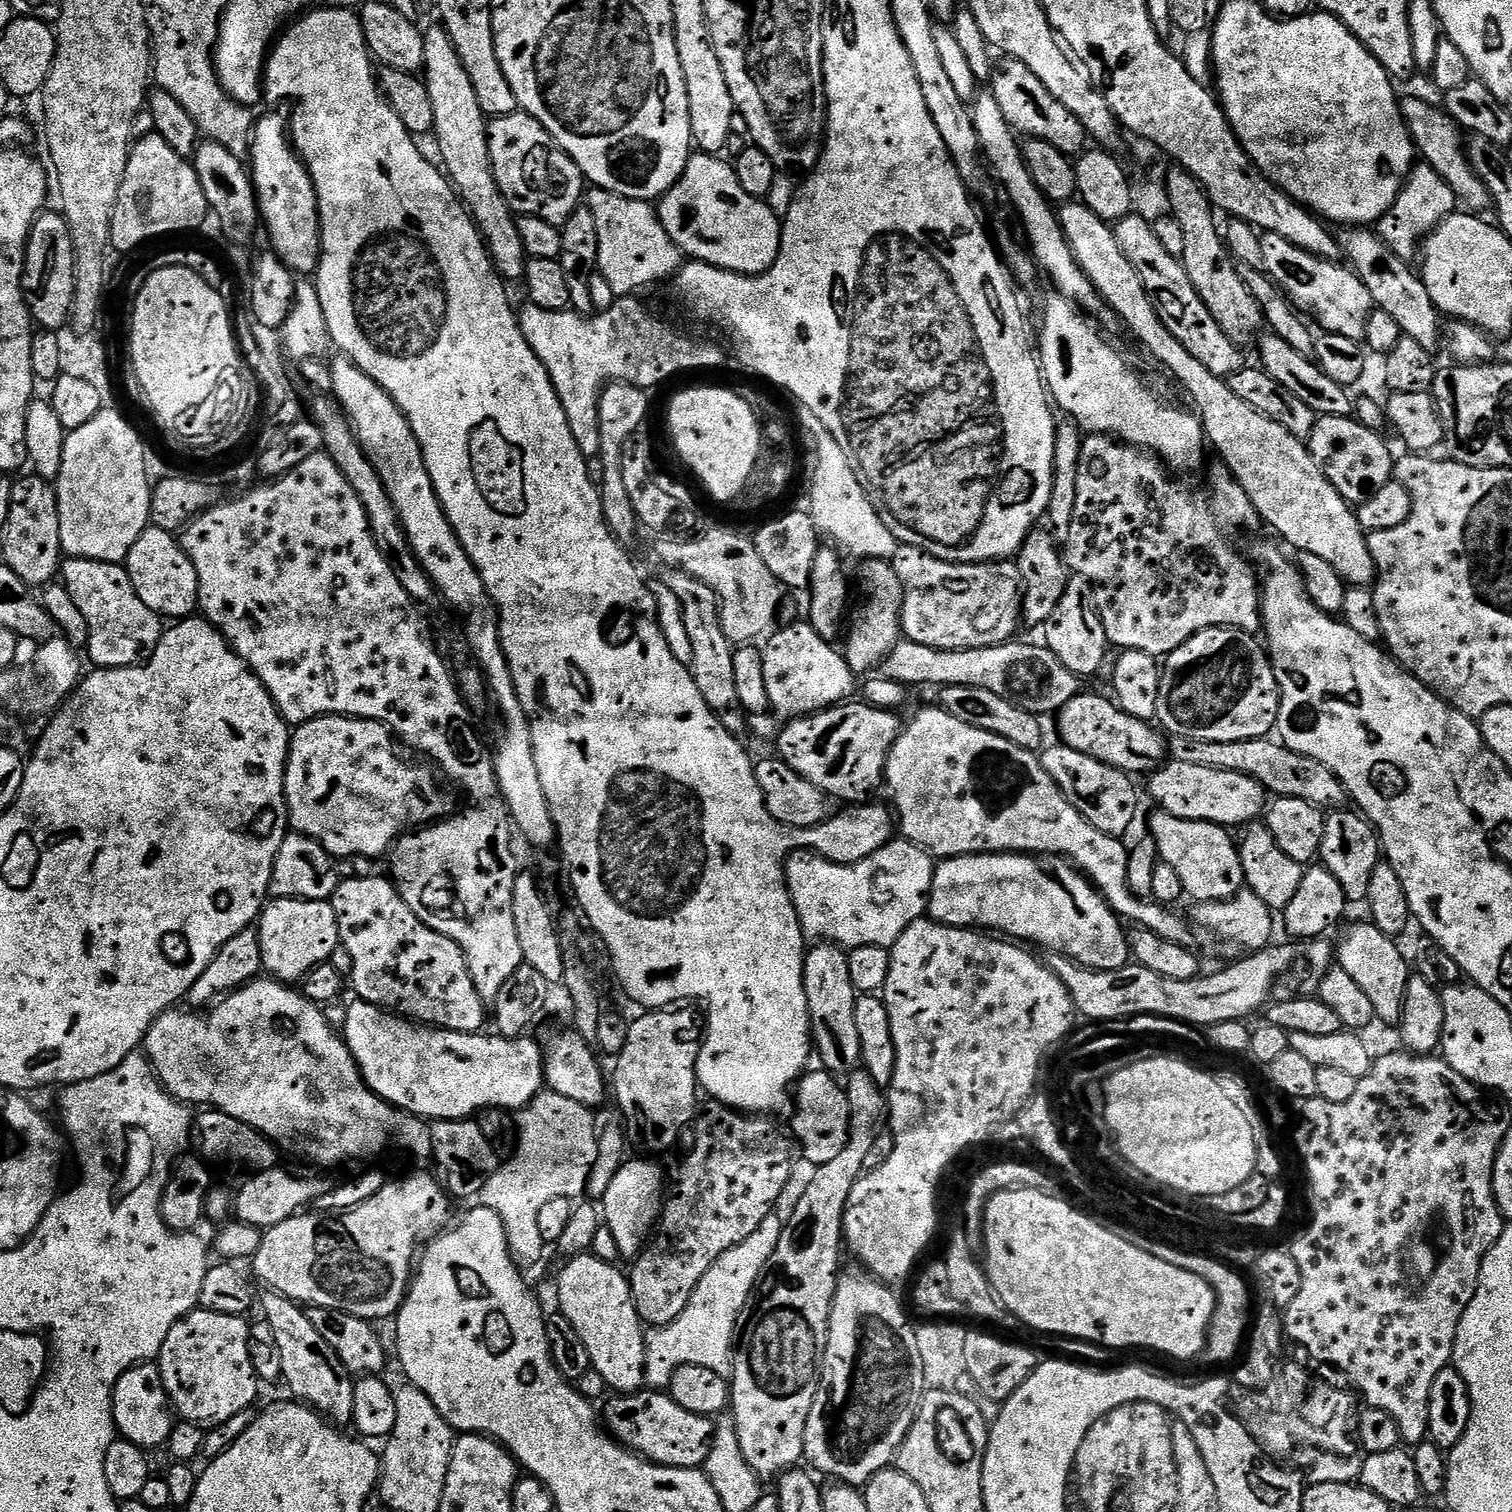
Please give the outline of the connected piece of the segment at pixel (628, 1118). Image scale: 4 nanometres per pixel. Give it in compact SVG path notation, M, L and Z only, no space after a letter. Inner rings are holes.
M648 1010L640 1015L644 1016L628 1025L626 1046L615 1057L616 1073L611 1073L610 1088L614 1096L616 1092L615 1107L626 1125L629 1141L644 1151L641 1153L656 1154L652 1152L674 1147L680 1131L697 1115L696 1059L701 1041L680 1028L676 1010Z

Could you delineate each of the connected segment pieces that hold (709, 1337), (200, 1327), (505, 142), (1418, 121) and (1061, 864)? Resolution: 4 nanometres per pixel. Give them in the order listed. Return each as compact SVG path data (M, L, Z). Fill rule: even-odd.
M773 1214L766 1217L762 1226L758 1226L758 1230L754 1230L754 1234L746 1238L746 1242L730 1246L730 1250L726 1250L726 1254L722 1254L722 1258L718 1258L718 1262L714 1262L710 1270L706 1270L706 1278L698 1282L698 1290L694 1290L690 1302L686 1302L686 1310L682 1310L682 1314L678 1314L674 1322L661 1328L649 1327L645 1331L644 1378L649 1389L667 1389L672 1383L673 1374L687 1364L706 1366L706 1370L714 1370L714 1374L731 1377L734 1345L738 1340L738 1325L741 1323L740 1311L749 1307L760 1277L768 1267L768 1259L778 1246L785 1225L785 1221L779 1220L778 1216Z
M197 1310L183 1316L170 1330L170 1334L166 1334L166 1342L158 1357L158 1367L168 1398L175 1411L180 1416L184 1415L181 1417L185 1421L201 1426L218 1426L234 1418L234 1414L242 1414L253 1407L260 1384L256 1381L256 1368L252 1365L252 1348L248 1345L246 1321L244 1316Z
M517 110L508 116L495 117L488 126L488 145L494 178L513 213L537 216L546 222L562 226L568 221L572 211L581 207L586 181L580 173L580 167L527 112Z
M1416 96L1403 97L1400 100L1400 113L1404 116L1404 121L1408 124L1408 132L1412 136L1412 143L1416 146L1416 151L1422 157L1423 163L1428 164L1454 190L1457 201L1464 204L1465 209L1476 214L1484 214L1484 211L1493 207L1492 195L1488 192L1488 187L1482 182L1482 178L1472 169L1472 163L1468 161L1466 151L1466 140L1462 135L1460 125L1455 124L1443 107L1427 104L1424 100L1419 100Z
M976 852L973 856L950 856L941 859L935 865L933 874L932 889L929 892L927 915L931 919L937 920L940 924L949 924L955 928L971 928L973 930L987 930L992 934L1003 934L1016 942L1027 942L1029 945L1041 944L1044 948L1049 948L1049 953L1057 956L1066 956L1079 964L1082 968L1092 968L1095 972L1105 972L1106 970L1118 970L1129 963L1130 949L1128 947L1128 932L1122 923L1121 917L1113 912L1110 905L1104 901L1102 894L1094 887L1088 877L1073 866L1069 861L1047 854L1025 854L1022 852Z

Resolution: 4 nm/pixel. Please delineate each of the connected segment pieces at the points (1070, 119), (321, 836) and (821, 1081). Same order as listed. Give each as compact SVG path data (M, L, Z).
M1004 58L995 65L990 79L990 91L998 98L998 107L1002 109L1002 118L1017 133L1034 140L1050 142L1059 152L1069 158L1076 158L1085 151L1086 133L1083 123L1066 110L1057 98L1046 90L1046 86L1020 60Z
M319 716L299 725L290 736L284 775L289 825L299 835L318 841L329 856L341 858L380 856L384 851L385 855L409 830L447 817L450 812L448 796L436 785L437 773L427 763L403 760L399 751L392 731L377 720L359 720L357 716Z
M827 1070L820 1072L805 1071L794 1088L794 1100L796 1096L796 1113L792 1116L792 1128L790 1132L793 1137L804 1147L804 1156L812 1163L812 1166L819 1166L830 1162L830 1158L838 1158L842 1154L842 1146L848 1141L848 1127L850 1122L850 1106L848 1105L847 1091L842 1087L835 1075Z

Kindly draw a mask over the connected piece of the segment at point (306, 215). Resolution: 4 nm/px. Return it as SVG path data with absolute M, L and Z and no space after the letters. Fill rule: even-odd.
M268 110L264 117L255 121L250 145L250 177L256 188L256 200L260 204L260 219L263 227L268 227L268 236L272 239L271 251L279 256L287 268L293 273L315 273L320 264L320 207L316 201L314 182L308 173L308 165L296 155L290 139L290 120L280 110Z

